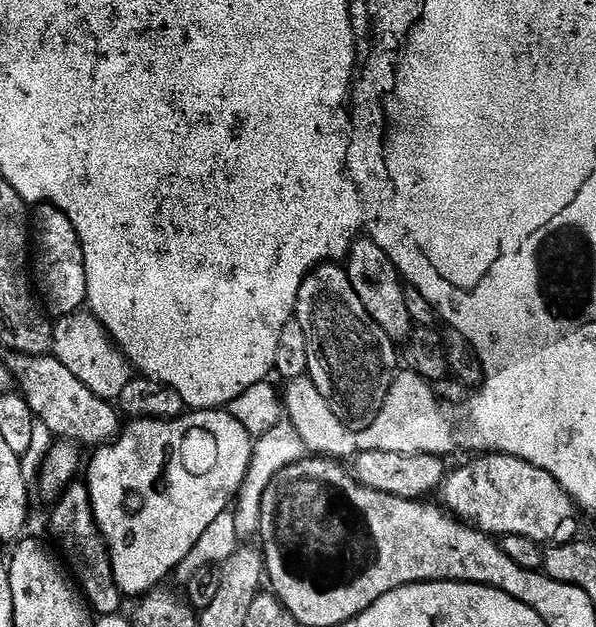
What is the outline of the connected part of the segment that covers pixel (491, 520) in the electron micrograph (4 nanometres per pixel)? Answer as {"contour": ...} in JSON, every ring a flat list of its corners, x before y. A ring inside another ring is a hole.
{"contour":[[501,453,481,457,467,467,453,468,442,482,440,503,449,514,486,535,519,535,543,545,574,542,579,534,580,511,552,473,544,473,544,469,536,469,536,465,520,457]]}

